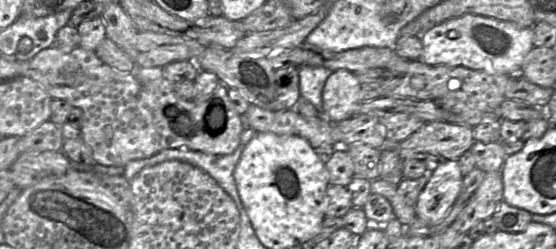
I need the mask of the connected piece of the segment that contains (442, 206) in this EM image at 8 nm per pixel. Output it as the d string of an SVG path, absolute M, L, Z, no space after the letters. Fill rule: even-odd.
M446 161L428 177L427 184L415 204L416 216L435 225L442 221L454 203L461 188L463 175L457 161Z

